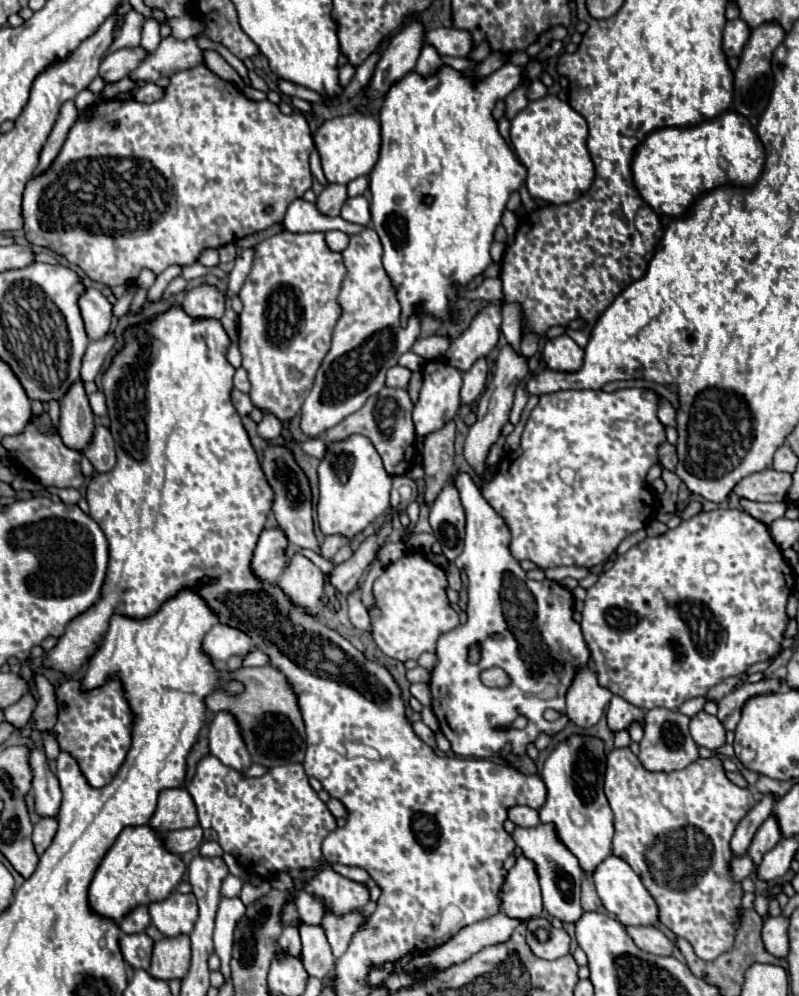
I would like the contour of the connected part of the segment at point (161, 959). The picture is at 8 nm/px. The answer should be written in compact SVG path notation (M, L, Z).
M179 934L175 938L161 938L153 946L151 956L151 976L161 980L183 978L189 970L191 962L191 944L187 934Z

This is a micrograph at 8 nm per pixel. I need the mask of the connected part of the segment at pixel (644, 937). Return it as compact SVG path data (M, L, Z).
M625 926L631 940L645 952L659 954L659 956L671 956L675 944L657 928L653 926Z

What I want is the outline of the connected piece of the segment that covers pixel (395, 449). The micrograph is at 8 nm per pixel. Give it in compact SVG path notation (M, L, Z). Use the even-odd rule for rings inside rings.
M385 386L379 394L367 398L367 402L361 410L357 410L355 414L349 414L347 418L343 418L343 422L339 422L331 430L327 430L325 436L327 436L327 440L343 440L351 434L365 434L373 442L377 452L381 454L385 470L391 476L407 474L411 470L415 454L417 454L417 450L415 450L415 424L411 420L411 410L413 410L413 402L409 400L407 390Z

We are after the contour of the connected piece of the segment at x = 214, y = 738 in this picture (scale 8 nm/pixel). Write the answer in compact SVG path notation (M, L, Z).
M227 712L215 714L215 720L209 728L209 750L233 770L245 772L251 766L251 758L243 744L239 726Z

